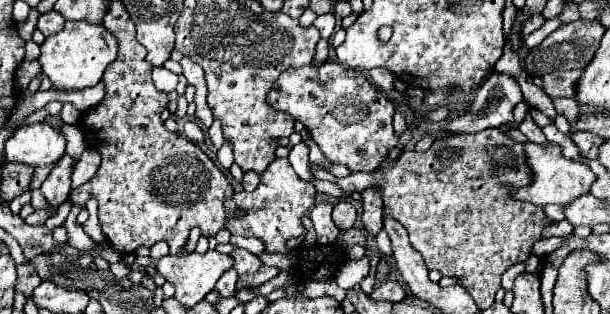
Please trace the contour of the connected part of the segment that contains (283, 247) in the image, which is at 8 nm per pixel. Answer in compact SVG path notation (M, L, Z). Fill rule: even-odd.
M276 159L268 165L268 171L260 177L258 187L252 193L234 193L232 199L224 203L226 209L226 229L232 235L242 237L256 237L264 243L266 251L270 253L288 253L288 241L292 237L300 237L304 233L304 225L300 217L312 209L316 197L316 189L310 183L304 183L294 173L288 159ZM236 211L242 211L244 215L236 215Z

